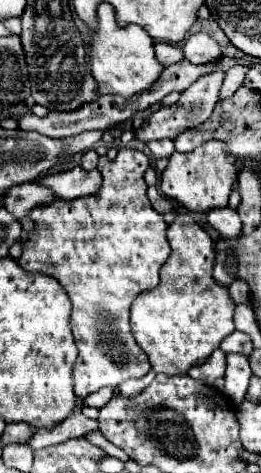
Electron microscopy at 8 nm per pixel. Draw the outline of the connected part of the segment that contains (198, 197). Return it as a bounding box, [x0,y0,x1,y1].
[160,141,238,211]

